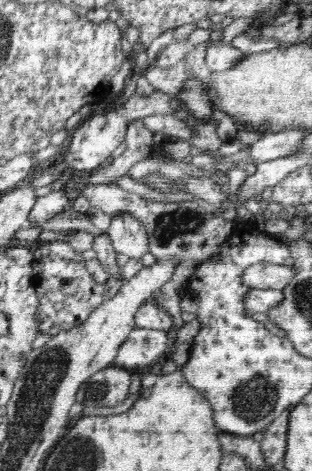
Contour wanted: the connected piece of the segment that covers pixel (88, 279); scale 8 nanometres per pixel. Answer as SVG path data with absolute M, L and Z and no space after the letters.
M66 242L40 243L32 252L34 255L32 281L35 286L39 306L35 312L37 334L51 334L70 330L82 324L95 308L105 300L116 296L124 283L124 278L109 276L104 284L99 284L87 272L81 255Z

